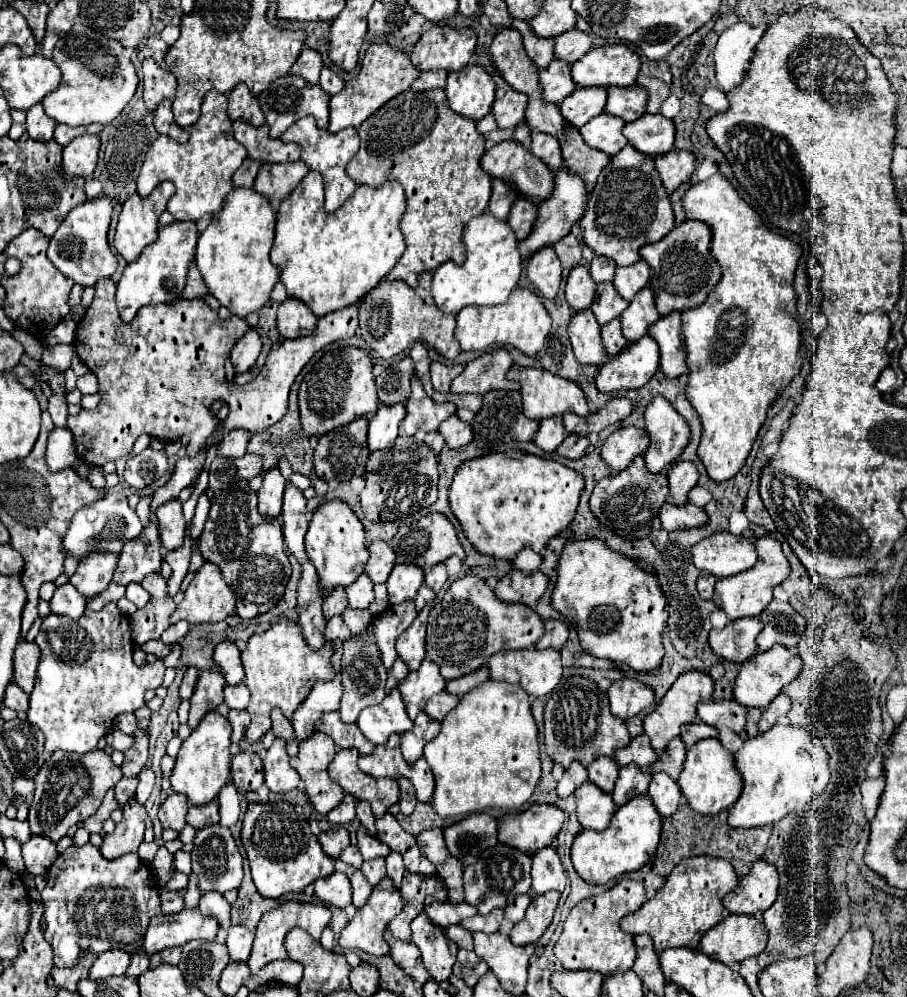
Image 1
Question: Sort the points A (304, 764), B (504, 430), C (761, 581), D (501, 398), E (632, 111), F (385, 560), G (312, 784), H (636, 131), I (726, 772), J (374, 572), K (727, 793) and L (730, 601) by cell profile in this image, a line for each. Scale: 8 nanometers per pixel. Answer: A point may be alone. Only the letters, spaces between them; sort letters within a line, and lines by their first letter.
A G
B D
C L
E
F J
H
I K

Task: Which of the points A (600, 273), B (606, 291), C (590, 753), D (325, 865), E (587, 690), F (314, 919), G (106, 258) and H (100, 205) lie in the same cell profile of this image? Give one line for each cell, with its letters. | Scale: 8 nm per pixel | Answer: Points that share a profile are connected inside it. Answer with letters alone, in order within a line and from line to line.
A
B
C E
D
F
G H

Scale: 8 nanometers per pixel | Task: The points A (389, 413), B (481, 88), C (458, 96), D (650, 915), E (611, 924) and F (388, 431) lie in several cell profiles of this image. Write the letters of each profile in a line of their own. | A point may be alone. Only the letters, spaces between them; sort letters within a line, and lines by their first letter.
A F
B C
D
E

